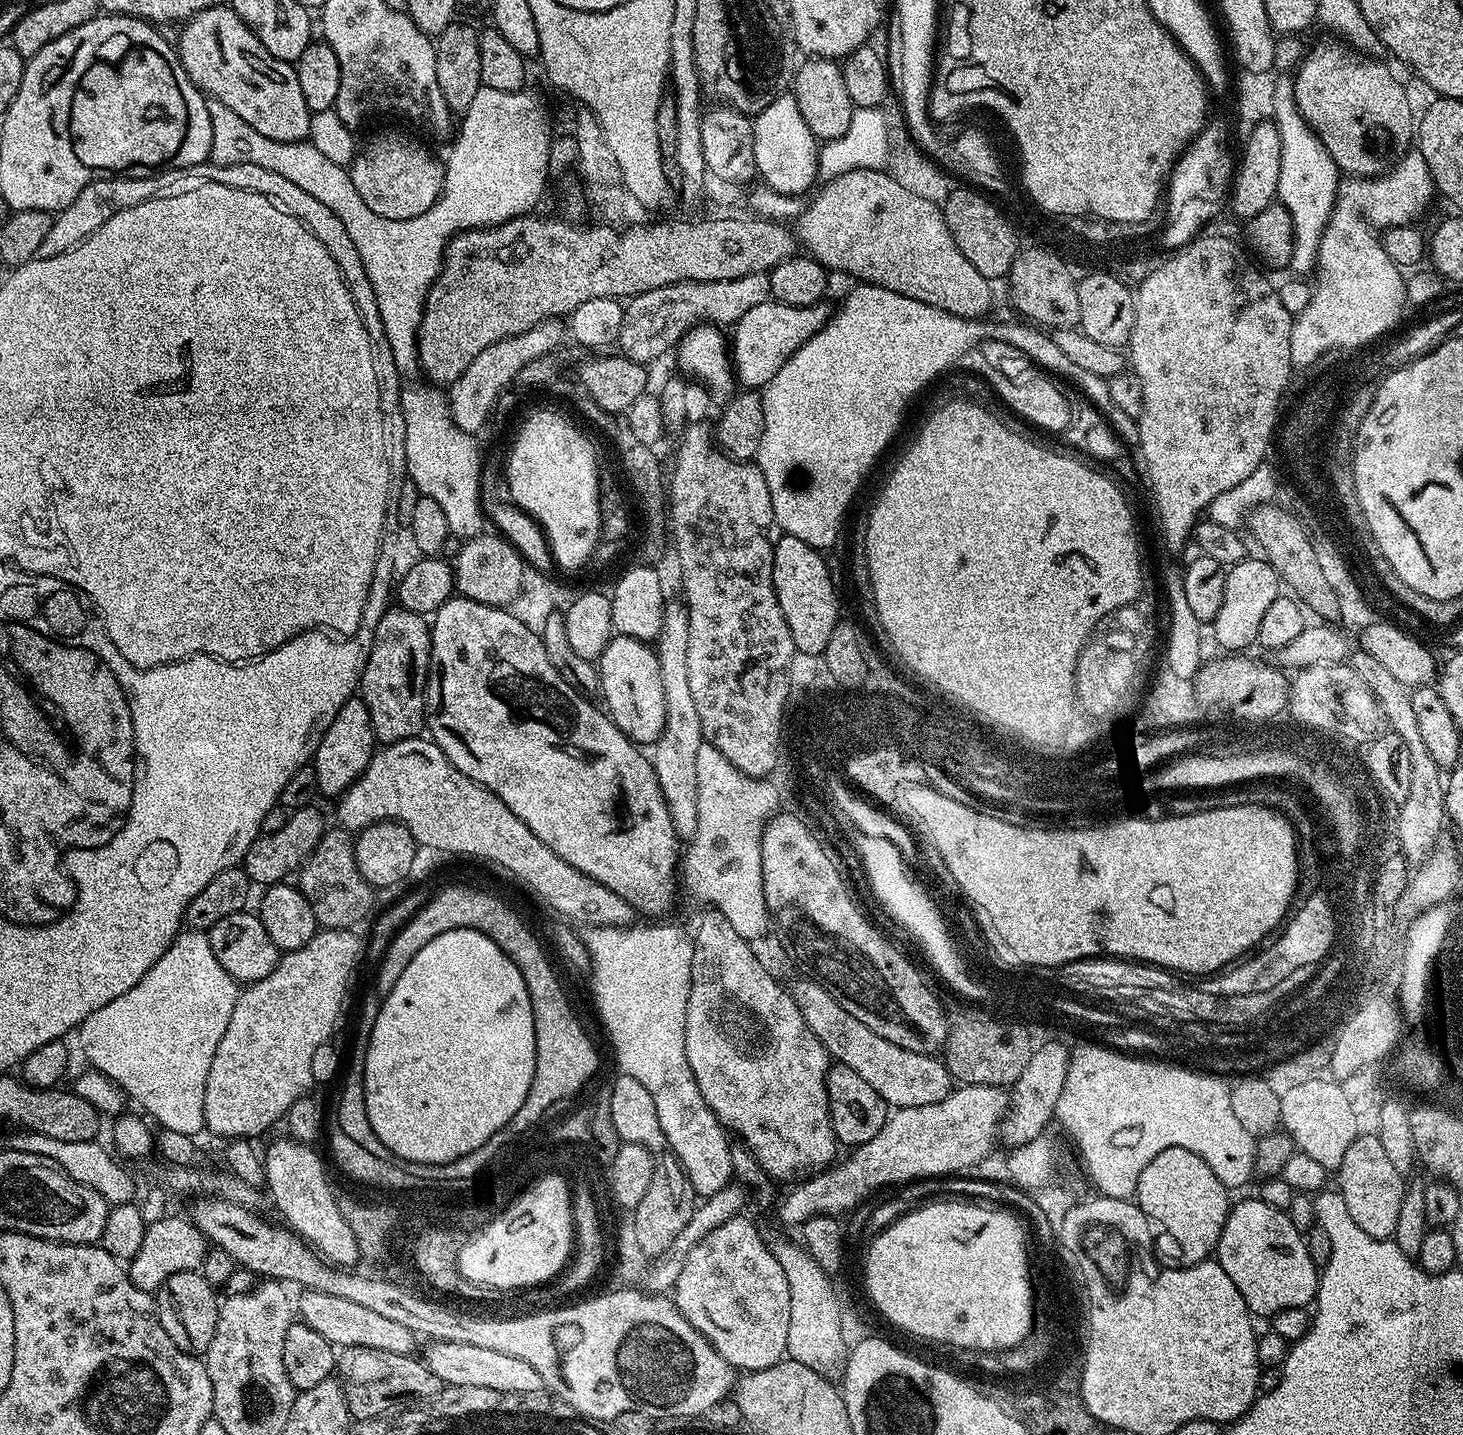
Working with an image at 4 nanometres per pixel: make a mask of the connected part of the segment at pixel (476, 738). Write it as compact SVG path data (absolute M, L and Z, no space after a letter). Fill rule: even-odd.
M453 594L444 605L431 617L432 629L432 662L430 665L430 679L424 697L424 710L426 713L426 732L433 744L437 744L450 758L450 762L466 778L477 780L484 788L489 788L530 830L534 830L537 838L542 838L562 862L574 866L582 874L589 876L594 882L606 886L618 898L622 898L637 913L644 918L664 918L676 900L676 872L678 876L678 856L676 860L676 847L682 844L677 836L674 822L671 821L670 810L667 808L666 798L663 797L659 786L658 776L655 774L653 761L643 756L641 749L628 739L622 730L614 723L607 711L595 708L589 697L580 689L572 687L559 676L558 670L550 664L547 658L546 646L541 640L539 631L532 632L507 607L483 605L482 602L472 601L466 596Z

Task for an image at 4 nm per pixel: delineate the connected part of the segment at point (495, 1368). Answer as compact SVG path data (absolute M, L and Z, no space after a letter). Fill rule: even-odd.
M438 1340L427 1345L429 1348L422 1353L424 1365L436 1375L441 1385L447 1386L486 1386L490 1390L494 1390L501 1394L509 1396L527 1397L529 1394L536 1394L541 1391L542 1381L538 1370L534 1370L534 1366L530 1366L530 1362L525 1362L523 1358L513 1358L511 1354L501 1354L499 1350L486 1350L482 1346L470 1346L470 1342L446 1342Z

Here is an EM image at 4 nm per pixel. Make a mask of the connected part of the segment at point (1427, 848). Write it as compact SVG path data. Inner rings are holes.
M1359 650L1349 651L1346 657L1352 669L1358 674L1362 682L1374 694L1380 704L1380 711L1387 727L1406 742L1406 750L1410 750L1410 794L1405 798L1398 816L1397 836L1403 854L1412 854L1412 862L1422 862L1429 859L1430 853L1437 847L1436 839L1440 836L1440 827L1446 824L1446 809L1444 807L1445 781L1442 779L1442 770L1430 758L1430 750L1426 750L1426 742L1422 742L1422 733L1418 730L1418 718L1414 718L1414 702L1408 685L1398 682L1378 658Z

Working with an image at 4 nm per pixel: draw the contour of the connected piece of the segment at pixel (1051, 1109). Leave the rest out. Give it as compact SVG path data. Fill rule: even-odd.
M1059 1040L1048 1044L1047 1048L1035 1050L1030 1062L1026 1062L1026 1068L1022 1070L1022 1074L1018 1074L1015 1084L1011 1085L1008 1115L1000 1126L1002 1144L1008 1150L1021 1148L1023 1144L1045 1135L1044 1127L1048 1123L1051 1125L1056 1115L1059 1093L1066 1082L1069 1059L1069 1045Z

